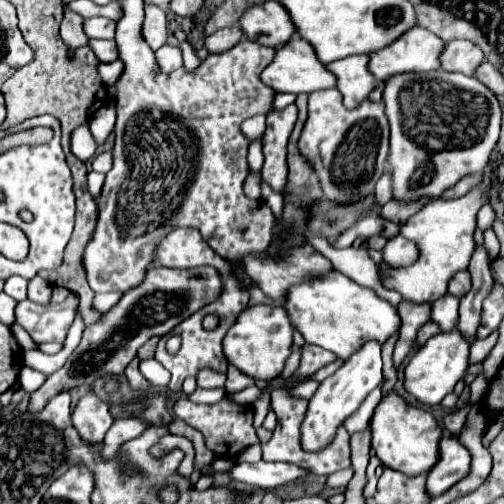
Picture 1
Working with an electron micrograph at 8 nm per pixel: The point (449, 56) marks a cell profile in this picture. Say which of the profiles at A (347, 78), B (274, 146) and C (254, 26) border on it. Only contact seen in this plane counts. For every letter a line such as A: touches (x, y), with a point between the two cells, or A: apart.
A: apart
B: apart
C: apart

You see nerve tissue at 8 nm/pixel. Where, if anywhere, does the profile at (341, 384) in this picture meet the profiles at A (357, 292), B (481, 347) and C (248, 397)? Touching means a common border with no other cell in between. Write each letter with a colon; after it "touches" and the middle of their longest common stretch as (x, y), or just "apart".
A: touches (362, 344)
B: apart
C: apart

